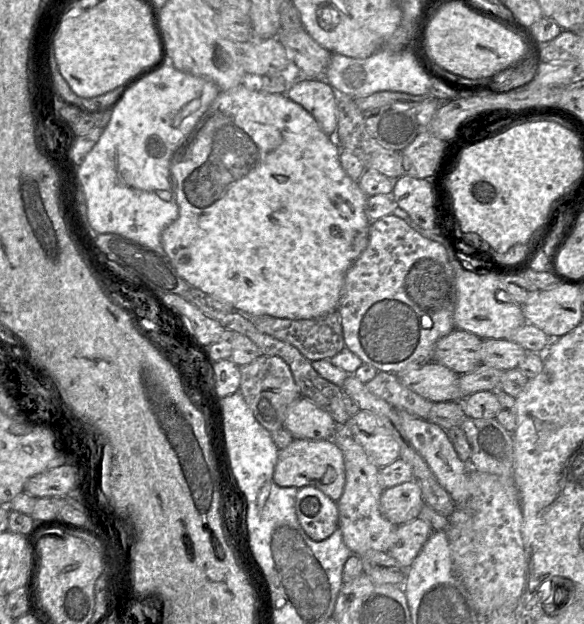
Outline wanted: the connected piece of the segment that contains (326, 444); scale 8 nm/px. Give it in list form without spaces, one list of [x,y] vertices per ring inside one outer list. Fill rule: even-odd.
[[[293,439],[285,449],[279,450],[273,480],[280,487],[315,487],[337,502],[345,485],[343,453],[333,439]]]

